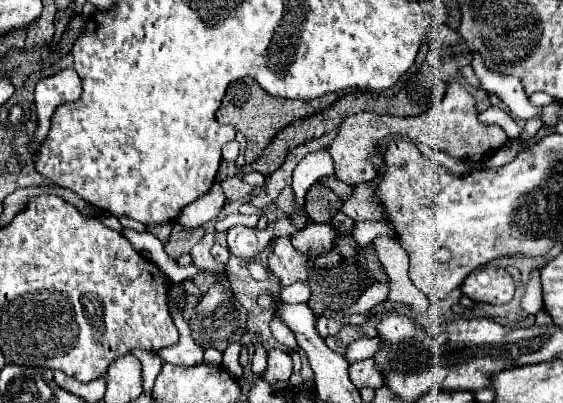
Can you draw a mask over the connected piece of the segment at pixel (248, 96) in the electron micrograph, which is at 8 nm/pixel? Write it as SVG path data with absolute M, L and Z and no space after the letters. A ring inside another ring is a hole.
M246 77L246 79L240 79L240 81L234 81L226 95L224 95L224 101L222 101L222 107L218 109L218 123L222 125L232 125L236 131L240 131L246 139L246 151L244 151L244 159L246 163L252 163L260 153L262 149L274 139L274 135L288 127L288 123L294 123L296 119L304 119L308 115L314 115L314 113L320 113L324 111L326 107L330 107L332 103L336 103L336 99L340 99L338 93L328 93L320 99L312 99L312 101L298 101L298 99L280 99L280 97L272 97L268 95L254 79Z

